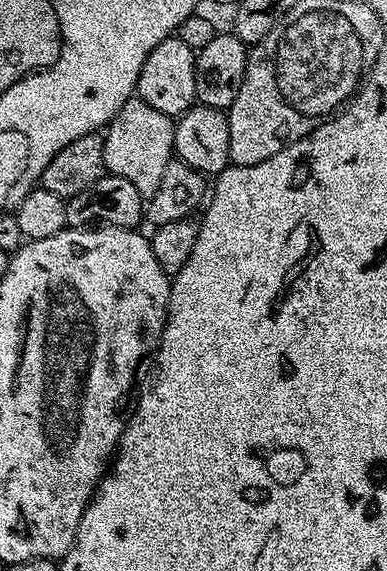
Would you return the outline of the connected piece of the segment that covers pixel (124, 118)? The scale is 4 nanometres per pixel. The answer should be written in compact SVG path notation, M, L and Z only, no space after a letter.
M135 95L128 98L124 105L114 115L114 119L108 122L104 133L104 167L111 176L127 179L129 183L134 183L138 191L144 194L145 198L154 195L158 191L158 183L162 183L162 174L166 167L174 160L174 131L176 121L171 117L162 115L162 111L150 107L150 103L143 101L141 97Z

